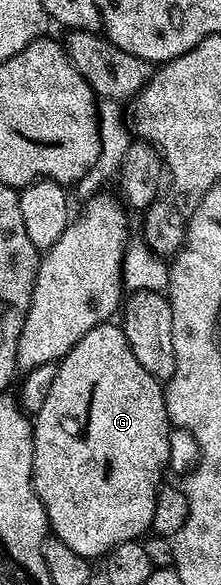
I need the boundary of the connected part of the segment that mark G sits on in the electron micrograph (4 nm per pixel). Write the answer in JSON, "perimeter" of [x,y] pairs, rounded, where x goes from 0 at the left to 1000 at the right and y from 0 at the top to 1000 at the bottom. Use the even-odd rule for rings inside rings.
{"perimeter":[[[489,552],[421,559],[389,573],[344,586],[321,598],[262,619],[253,648],[222,667],[176,706],[149,713],[149,798],[140,814],[158,824],[158,843],[186,853],[186,860],[213,875],[213,894],[226,909],[303,935],[330,935],[357,949],[398,956],[480,954],[484,947],[548,928],[633,923],[679,906],[692,887],[692,867],[742,827],[742,805],[760,800],[769,785],[769,740],[778,737],[774,715],[756,709],[756,682],[742,660],[729,651],[656,634],[638,621],[620,621],[620,607],[584,593],[552,561],[534,554]]]}

